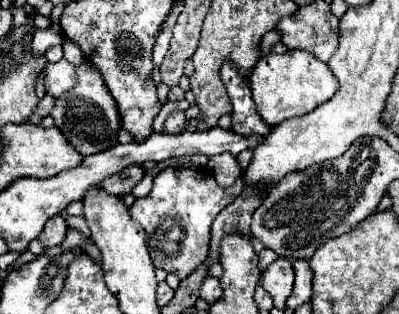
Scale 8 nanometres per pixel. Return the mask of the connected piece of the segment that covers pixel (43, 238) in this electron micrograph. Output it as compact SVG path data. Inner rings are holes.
M55 216L53 220L47 220L45 230L39 236L39 242L45 248L53 248L53 246L61 246L65 236L67 236L67 222L61 216Z

